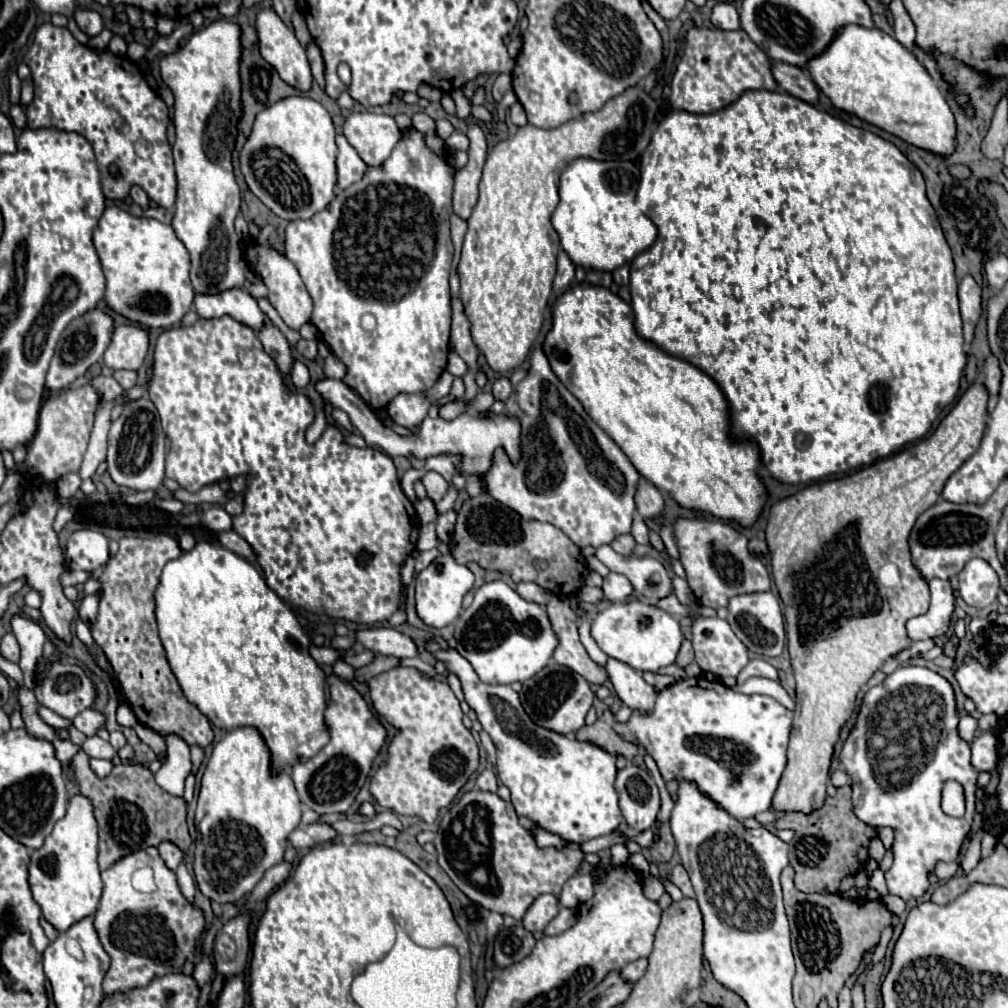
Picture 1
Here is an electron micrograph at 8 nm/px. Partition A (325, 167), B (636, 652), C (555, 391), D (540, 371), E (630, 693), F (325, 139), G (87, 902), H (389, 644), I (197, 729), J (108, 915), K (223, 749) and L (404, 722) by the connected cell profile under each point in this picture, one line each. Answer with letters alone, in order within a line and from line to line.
A F
B
C D
E
G
H
I
J
K
L

